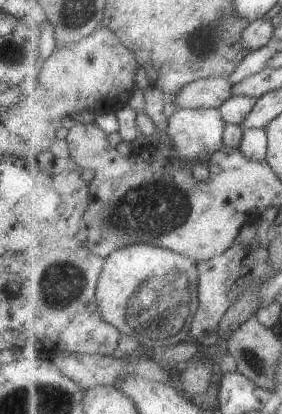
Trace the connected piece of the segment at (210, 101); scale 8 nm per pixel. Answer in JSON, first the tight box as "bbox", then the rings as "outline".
{"bbox":[171,78,233,109],"outline":[[[204,78],[183,87],[171,100],[177,109],[221,108],[233,95],[229,78]]]}

